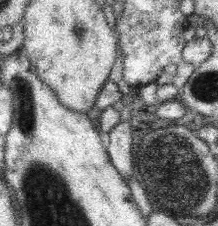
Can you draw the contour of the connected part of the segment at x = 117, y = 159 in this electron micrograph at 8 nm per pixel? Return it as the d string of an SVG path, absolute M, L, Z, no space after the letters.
M120 122L104 136L105 148L112 166L124 176L126 182L132 178L134 152L132 152L132 128L128 122Z

